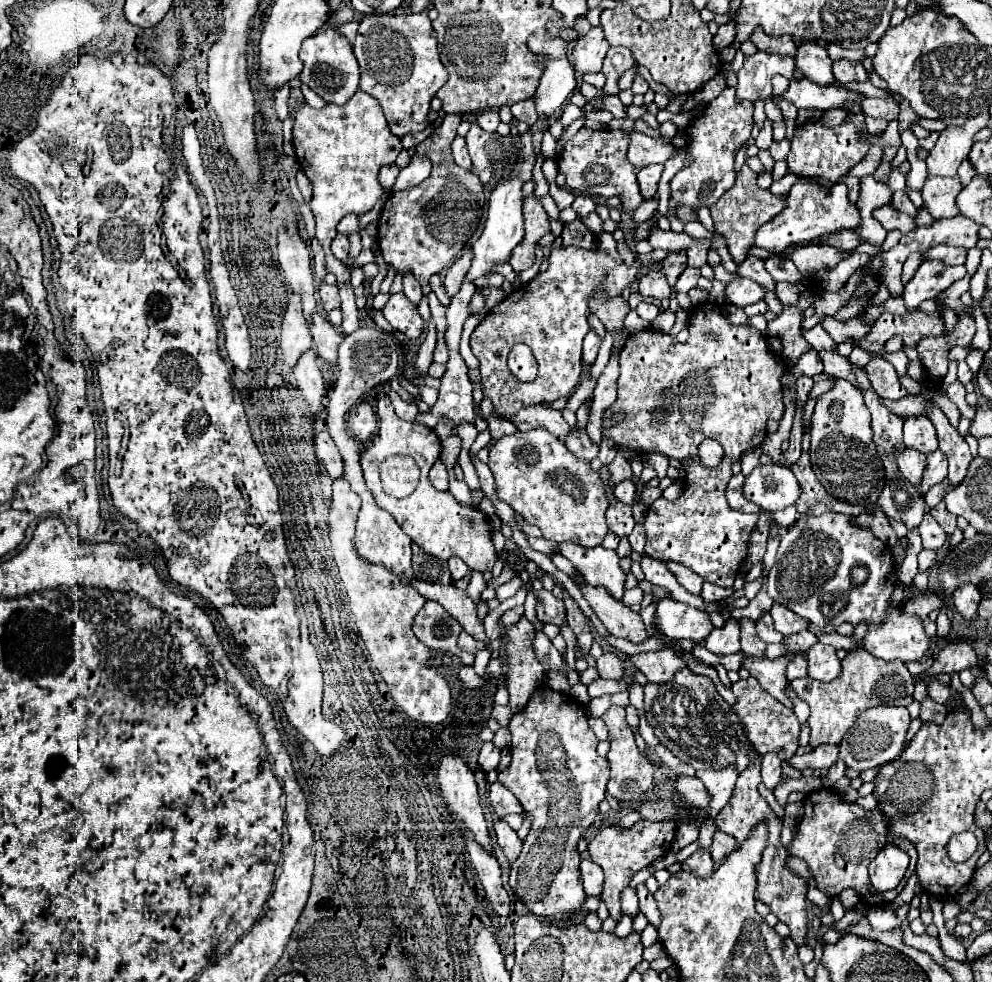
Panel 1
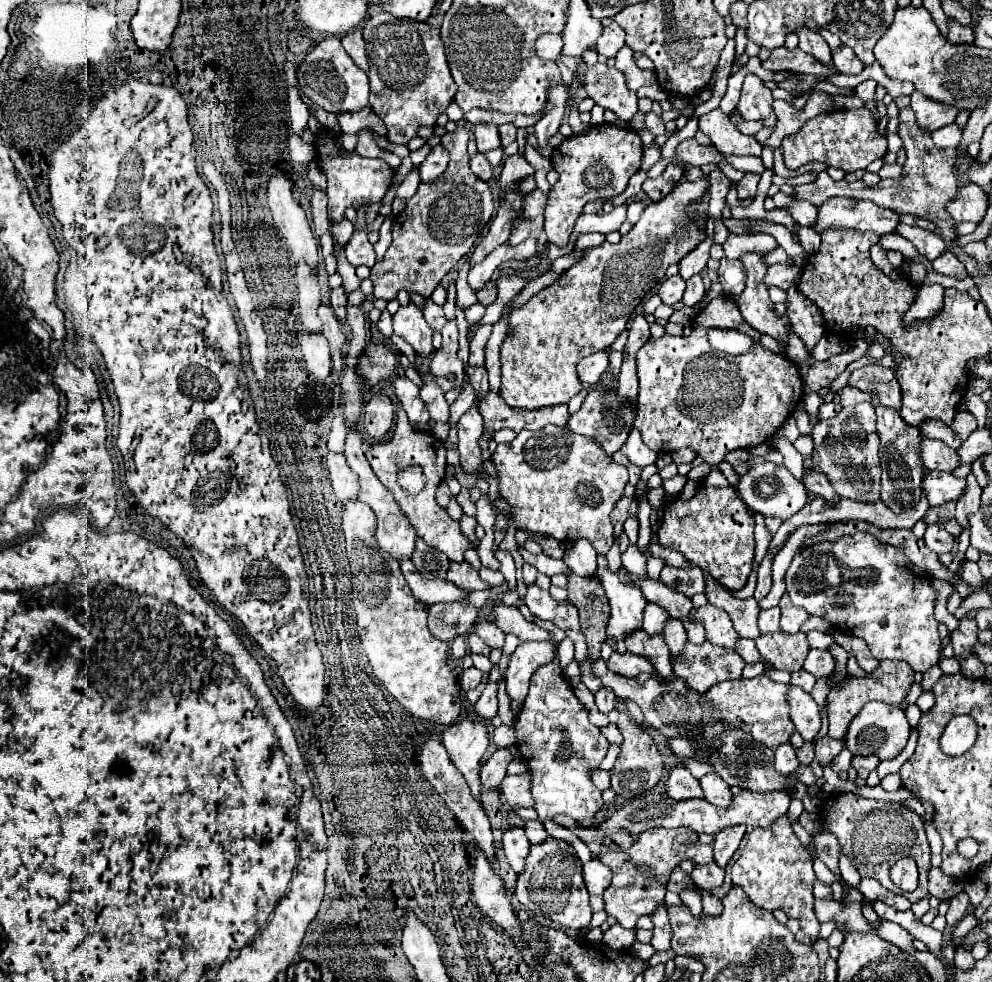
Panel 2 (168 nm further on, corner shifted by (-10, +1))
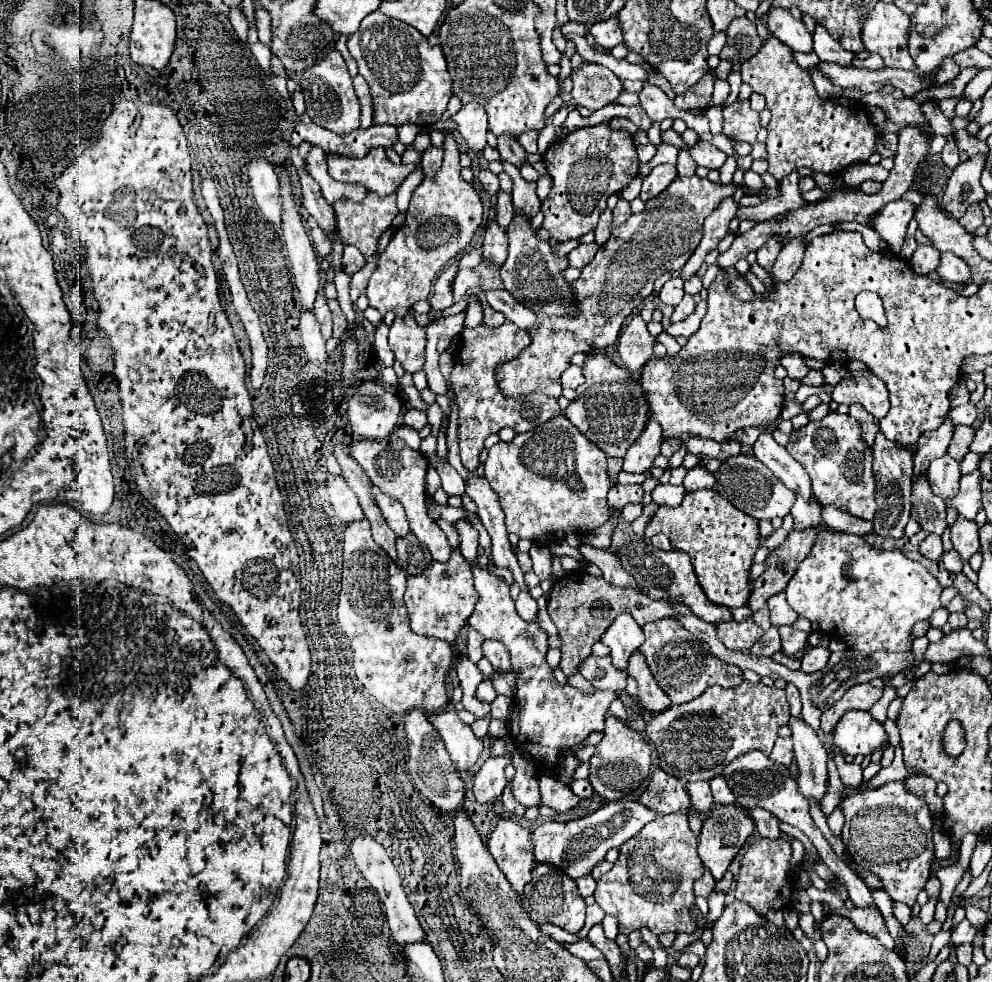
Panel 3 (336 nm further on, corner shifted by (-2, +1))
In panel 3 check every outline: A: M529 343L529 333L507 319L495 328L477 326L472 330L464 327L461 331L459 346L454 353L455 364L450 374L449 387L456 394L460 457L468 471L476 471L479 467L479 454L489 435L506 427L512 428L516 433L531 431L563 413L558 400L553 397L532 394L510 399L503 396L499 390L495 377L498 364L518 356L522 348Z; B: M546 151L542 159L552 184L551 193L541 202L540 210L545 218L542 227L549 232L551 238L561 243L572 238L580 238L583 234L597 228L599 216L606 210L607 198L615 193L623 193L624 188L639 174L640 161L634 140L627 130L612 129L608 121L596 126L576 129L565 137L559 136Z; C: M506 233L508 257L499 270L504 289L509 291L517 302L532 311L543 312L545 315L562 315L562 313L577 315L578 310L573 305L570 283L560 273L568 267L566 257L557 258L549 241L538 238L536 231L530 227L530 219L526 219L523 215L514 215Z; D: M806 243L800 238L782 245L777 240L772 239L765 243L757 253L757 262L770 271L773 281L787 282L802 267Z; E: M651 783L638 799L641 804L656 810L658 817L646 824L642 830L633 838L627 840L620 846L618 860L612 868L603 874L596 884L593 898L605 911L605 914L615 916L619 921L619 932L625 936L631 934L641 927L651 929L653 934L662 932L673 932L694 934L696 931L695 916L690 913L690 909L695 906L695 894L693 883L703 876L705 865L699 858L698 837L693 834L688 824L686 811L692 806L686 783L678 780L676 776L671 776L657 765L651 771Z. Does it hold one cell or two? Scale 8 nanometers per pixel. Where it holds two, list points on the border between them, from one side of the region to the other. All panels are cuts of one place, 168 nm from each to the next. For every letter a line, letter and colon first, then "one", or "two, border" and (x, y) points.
A: one
B: one
C: one
D: two, border (782, 245), (773, 260), (770, 270)
E: two, border (685, 811), (674, 811), (658, 816)

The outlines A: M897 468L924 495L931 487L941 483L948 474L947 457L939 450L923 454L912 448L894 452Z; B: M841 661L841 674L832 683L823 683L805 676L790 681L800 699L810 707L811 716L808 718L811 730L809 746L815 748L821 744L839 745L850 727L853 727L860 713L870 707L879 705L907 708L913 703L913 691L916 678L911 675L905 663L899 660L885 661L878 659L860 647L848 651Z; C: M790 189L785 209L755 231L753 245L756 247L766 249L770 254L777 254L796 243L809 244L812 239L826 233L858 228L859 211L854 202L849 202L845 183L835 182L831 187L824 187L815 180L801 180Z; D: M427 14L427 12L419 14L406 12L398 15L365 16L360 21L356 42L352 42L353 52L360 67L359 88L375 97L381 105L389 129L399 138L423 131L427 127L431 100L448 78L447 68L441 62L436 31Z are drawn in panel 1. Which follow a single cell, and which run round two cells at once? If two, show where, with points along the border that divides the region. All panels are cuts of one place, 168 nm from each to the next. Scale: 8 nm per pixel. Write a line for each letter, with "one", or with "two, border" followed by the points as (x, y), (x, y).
A: two, border (927, 454), (925, 459), (926, 465), (922, 470), (918, 487)
B: one
C: one
D: one

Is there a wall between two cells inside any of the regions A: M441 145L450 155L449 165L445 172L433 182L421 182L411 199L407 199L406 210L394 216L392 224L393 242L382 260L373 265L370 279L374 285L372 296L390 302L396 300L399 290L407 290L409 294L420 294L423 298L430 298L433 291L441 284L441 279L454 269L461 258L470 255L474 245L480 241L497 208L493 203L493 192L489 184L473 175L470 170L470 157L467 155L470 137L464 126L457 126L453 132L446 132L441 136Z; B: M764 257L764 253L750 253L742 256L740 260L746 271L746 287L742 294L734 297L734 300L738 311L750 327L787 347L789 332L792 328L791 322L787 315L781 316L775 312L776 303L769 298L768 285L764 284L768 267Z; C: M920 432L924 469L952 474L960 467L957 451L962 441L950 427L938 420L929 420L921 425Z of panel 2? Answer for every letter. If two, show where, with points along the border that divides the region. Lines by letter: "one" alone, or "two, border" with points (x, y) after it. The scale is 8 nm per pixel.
A: one
B: one
C: two, border (922, 436), (927, 435), (938, 438), (956, 451)

